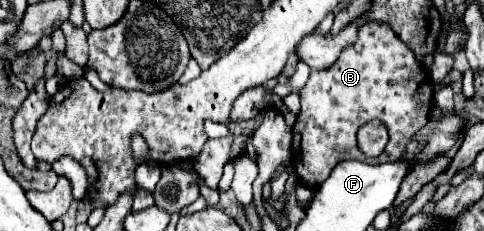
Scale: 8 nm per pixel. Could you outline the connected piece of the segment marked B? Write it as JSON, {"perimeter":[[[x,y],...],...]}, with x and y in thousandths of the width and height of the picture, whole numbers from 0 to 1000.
{"perimeter":[[[760,87],[744,113],[736,182],[711,208],[682,294],[640,312],[620,433],[624,468],[607,537],[616,554],[620,528],[620,693],[616,658],[607,658],[603,719],[624,797],[653,814],[682,762],[698,701],[760,693],[736,623],[736,571],[764,519],[793,528],[806,580],[793,658],[773,701],[831,693],[855,571],[884,528],[897,459],[897,355],[888,312],[802,104]]]}

